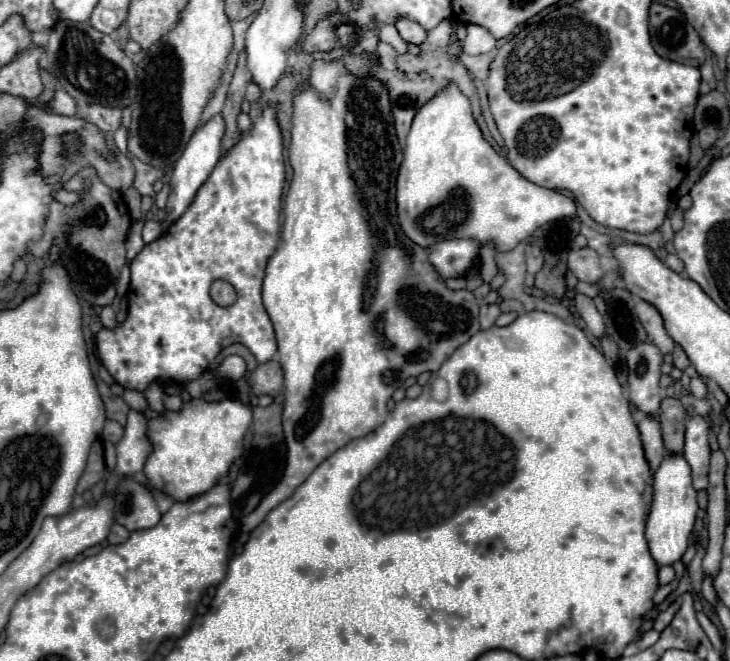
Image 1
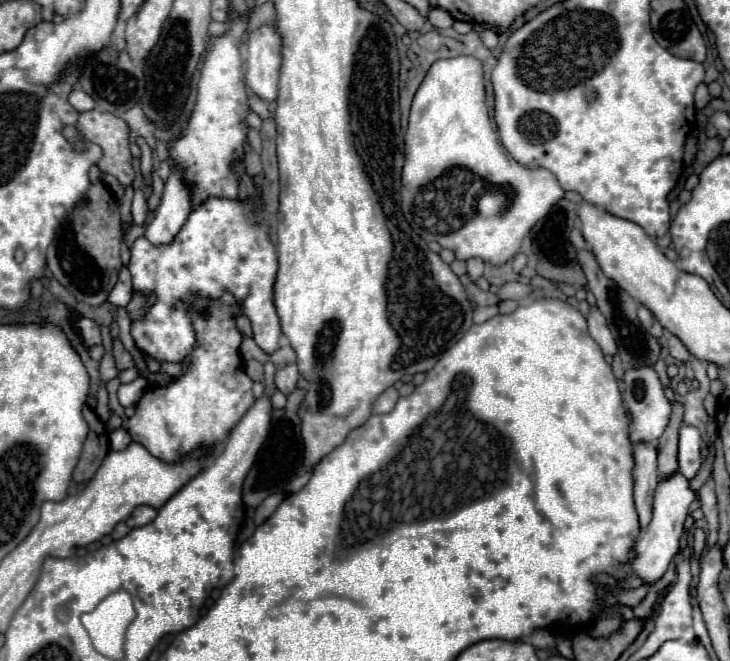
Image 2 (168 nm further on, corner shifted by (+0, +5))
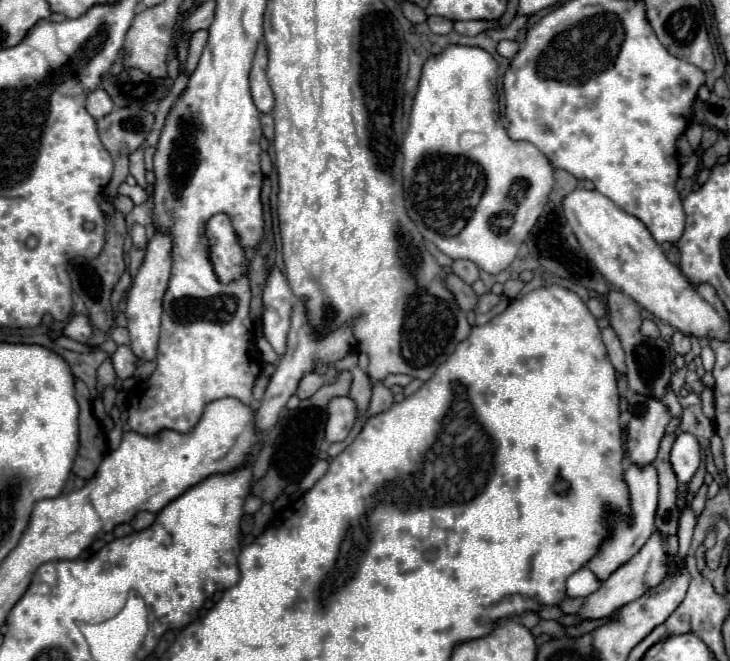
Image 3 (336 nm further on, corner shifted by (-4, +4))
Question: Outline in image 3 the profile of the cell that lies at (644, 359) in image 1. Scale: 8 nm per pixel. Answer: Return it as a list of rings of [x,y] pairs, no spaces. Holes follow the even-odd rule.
[[[630,394],[628,404],[634,404],[630,406],[632,418],[628,422],[626,434],[628,454],[634,464],[644,466],[654,462],[672,414],[662,400],[652,400],[652,396]]]

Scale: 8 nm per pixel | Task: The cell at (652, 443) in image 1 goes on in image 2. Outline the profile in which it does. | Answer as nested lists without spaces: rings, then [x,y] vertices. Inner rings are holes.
[[[638,443],[634,445],[634,505],[640,517],[640,529],[644,531],[652,519],[652,501],[658,485],[656,471],[656,445]]]

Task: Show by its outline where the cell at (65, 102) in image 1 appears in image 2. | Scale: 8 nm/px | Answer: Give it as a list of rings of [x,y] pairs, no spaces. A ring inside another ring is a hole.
[[[78,87],[70,93],[70,103],[72,103],[72,107],[74,107],[76,111],[80,111],[80,113],[90,111],[90,109],[96,107],[94,99],[92,99],[88,93],[84,93],[82,89],[78,89]]]

